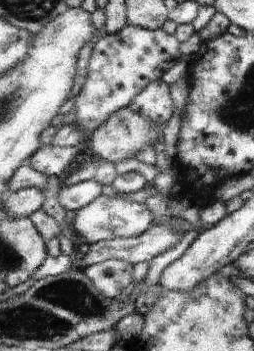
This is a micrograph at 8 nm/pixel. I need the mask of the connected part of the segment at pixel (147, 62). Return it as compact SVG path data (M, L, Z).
M127 25L116 35L100 34L93 46L89 80L74 106L74 122L82 127L84 140L90 140L94 131L120 109L128 108L150 83L160 81L168 69L176 67L182 57L180 45L175 34L168 34L161 28L149 30Z

